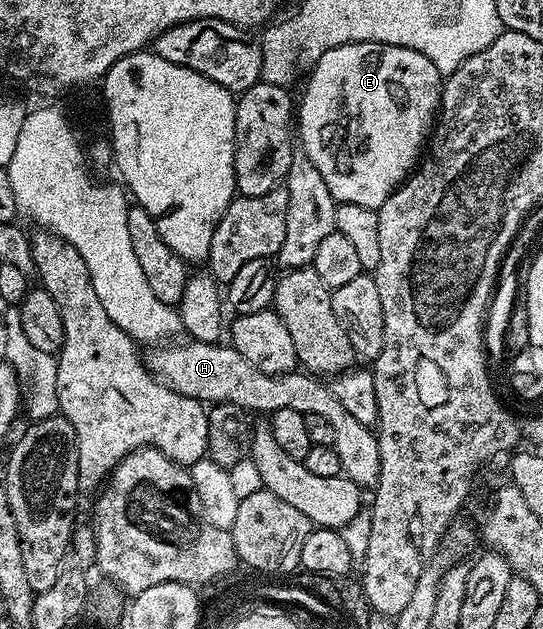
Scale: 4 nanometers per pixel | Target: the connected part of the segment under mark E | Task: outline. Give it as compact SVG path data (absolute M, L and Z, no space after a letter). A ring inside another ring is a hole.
M371 42L344 44L338 48L327 50L327 54L320 56L317 63L312 65L310 72L313 73L310 74L309 81L305 84L305 93L302 94L301 100L299 96L299 107L295 112L295 124L299 129L300 147L303 149L305 156L311 158L311 162L315 162L319 174L323 174L323 182L327 182L327 190L331 190L333 199L338 204L381 208L383 202L387 202L387 198L391 193L409 179L419 163L419 157L422 155L427 141L430 139L441 106L441 90L443 87L441 72L435 70L435 66L431 66L431 61L428 58L423 58L423 54L419 54L415 50L407 50L403 46L372 44Z

